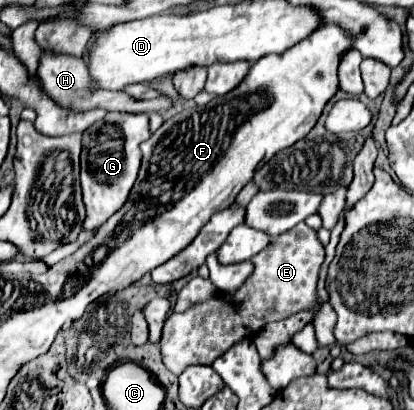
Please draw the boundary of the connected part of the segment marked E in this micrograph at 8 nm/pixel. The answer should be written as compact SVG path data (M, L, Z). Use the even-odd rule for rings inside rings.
M305 222L277 236L269 248L259 252L253 262L253 272L247 282L233 293L218 291L207 302L197 302L185 312L171 312L161 336L163 364L169 372L181 374L191 364L211 366L231 346L243 338L253 338L267 322L283 320L299 310L311 308L317 300L317 276L325 258L325 248Z

